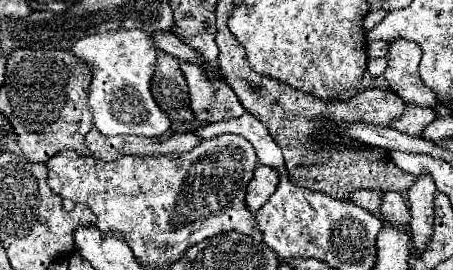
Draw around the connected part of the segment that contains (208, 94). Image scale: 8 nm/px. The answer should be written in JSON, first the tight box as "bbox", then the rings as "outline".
{"bbox":[181,62,245,122],"outline":[[[181,62],[181,70],[189,84],[191,110],[195,112],[197,120],[219,122],[239,118],[245,114],[243,104],[239,102],[229,84],[209,80],[197,64]]]}

